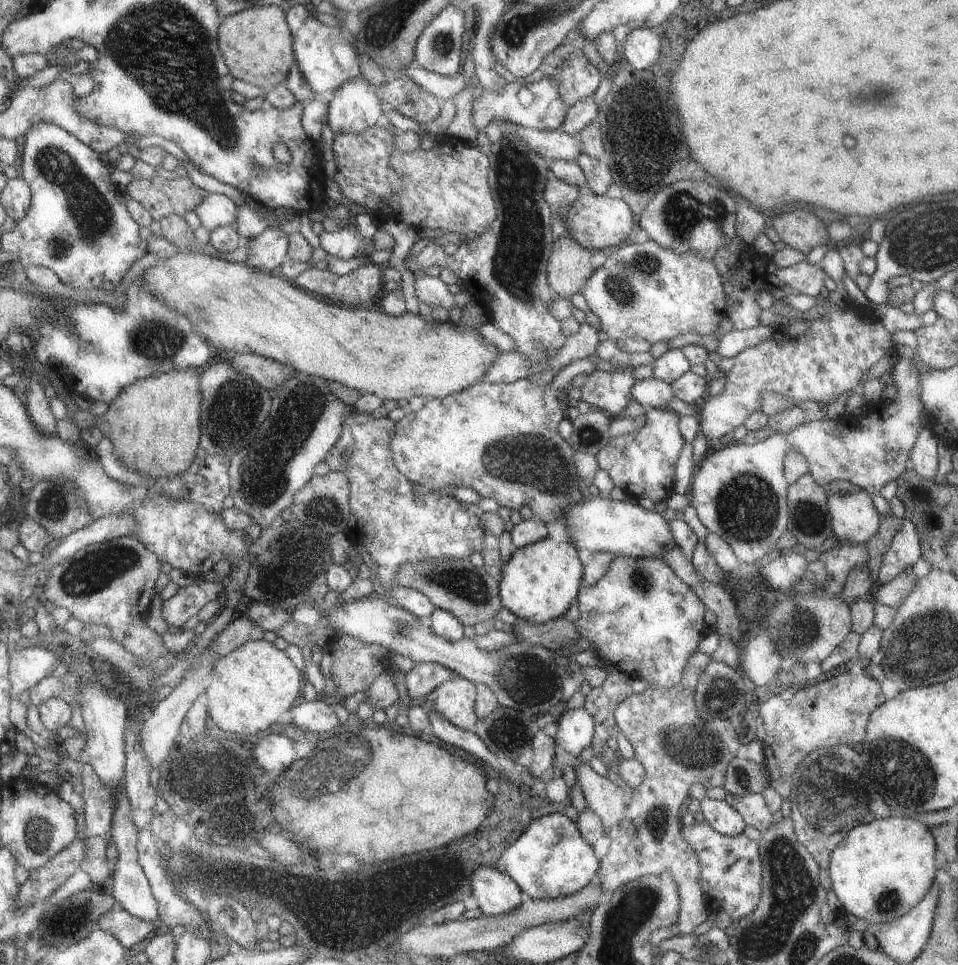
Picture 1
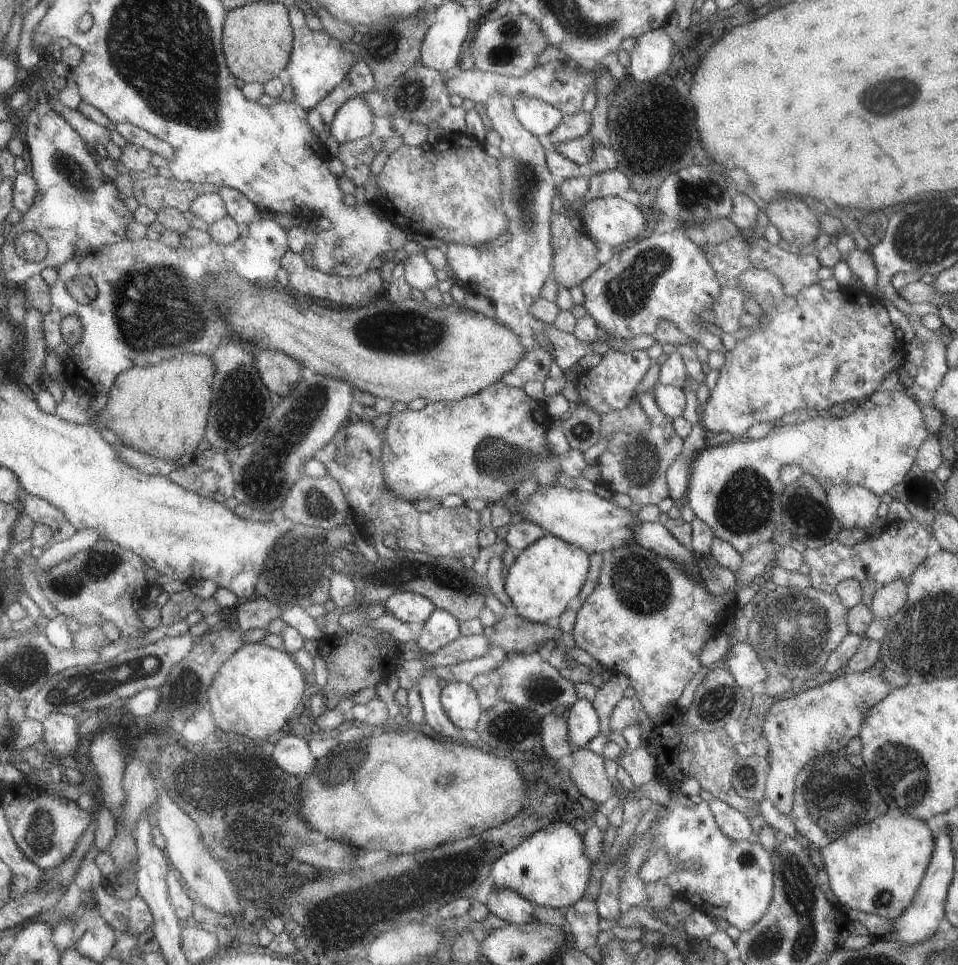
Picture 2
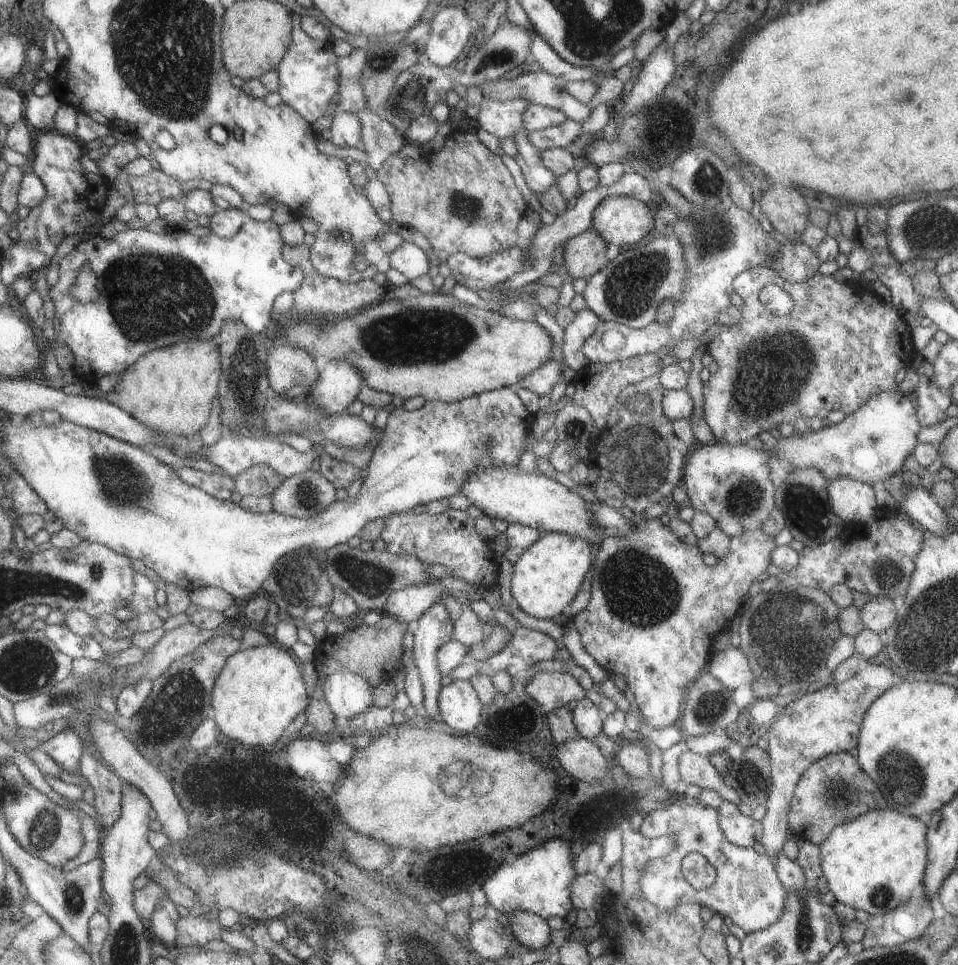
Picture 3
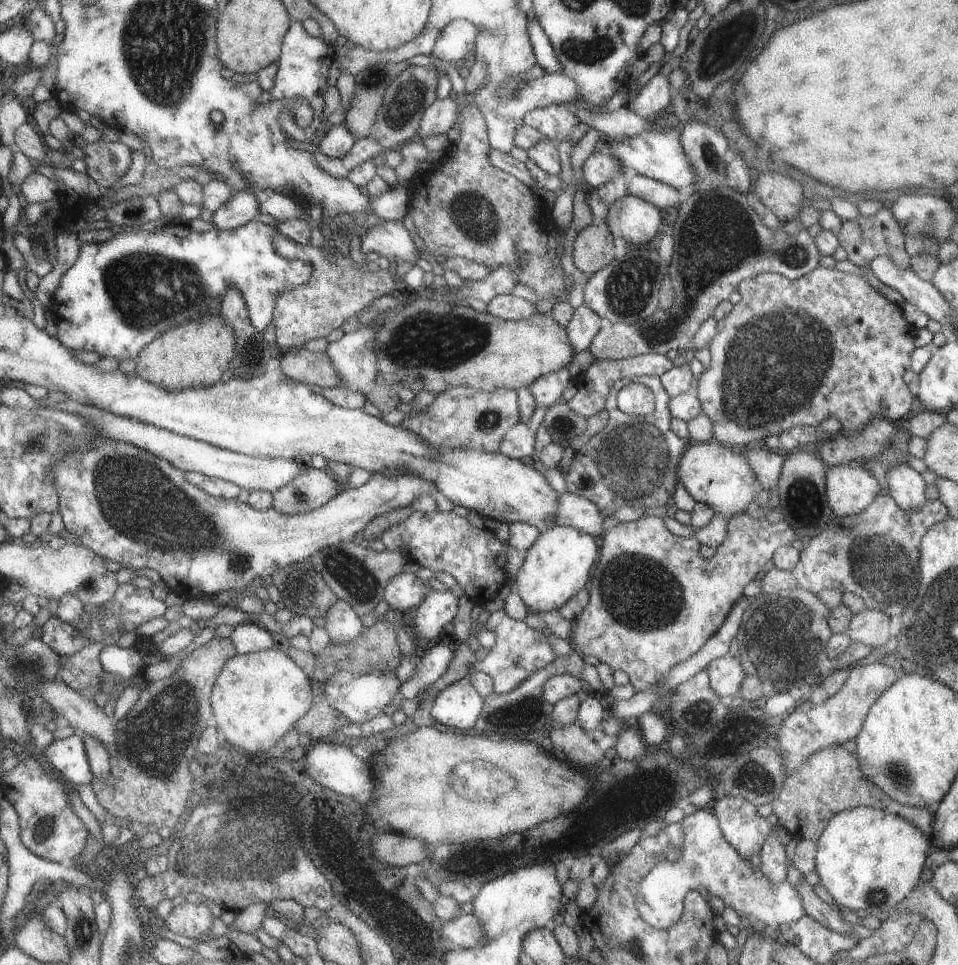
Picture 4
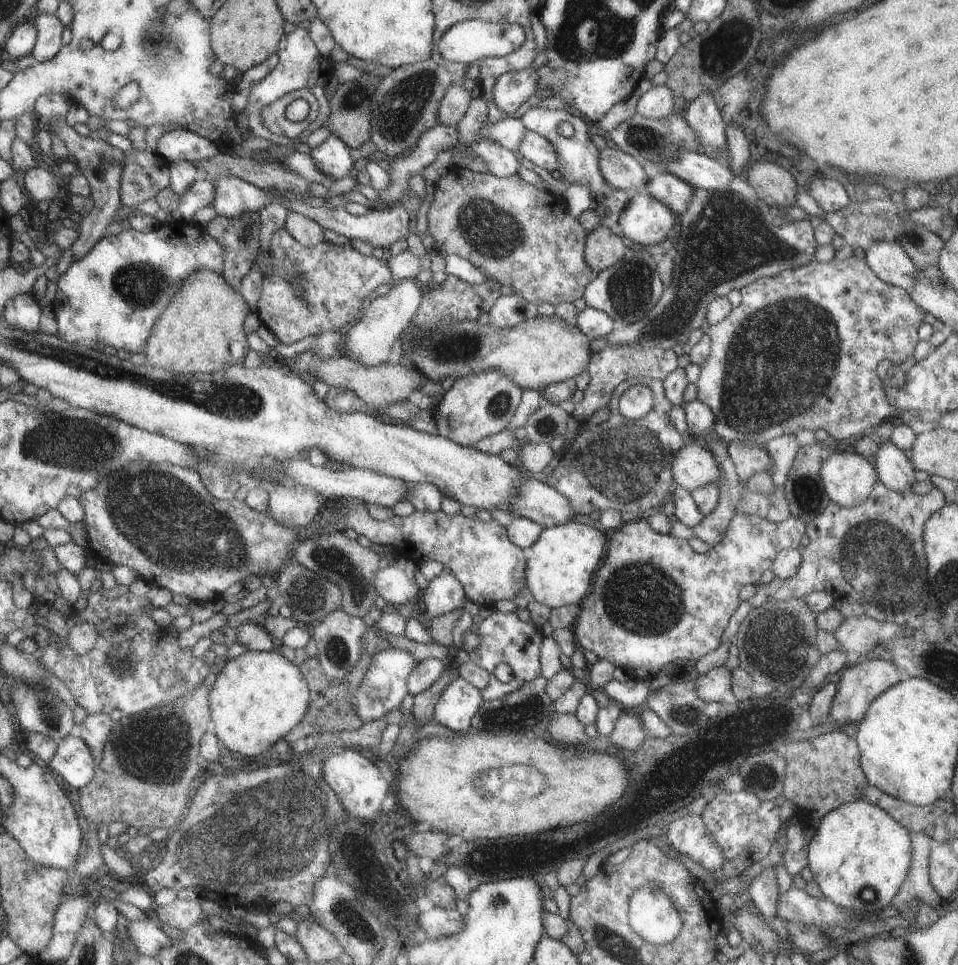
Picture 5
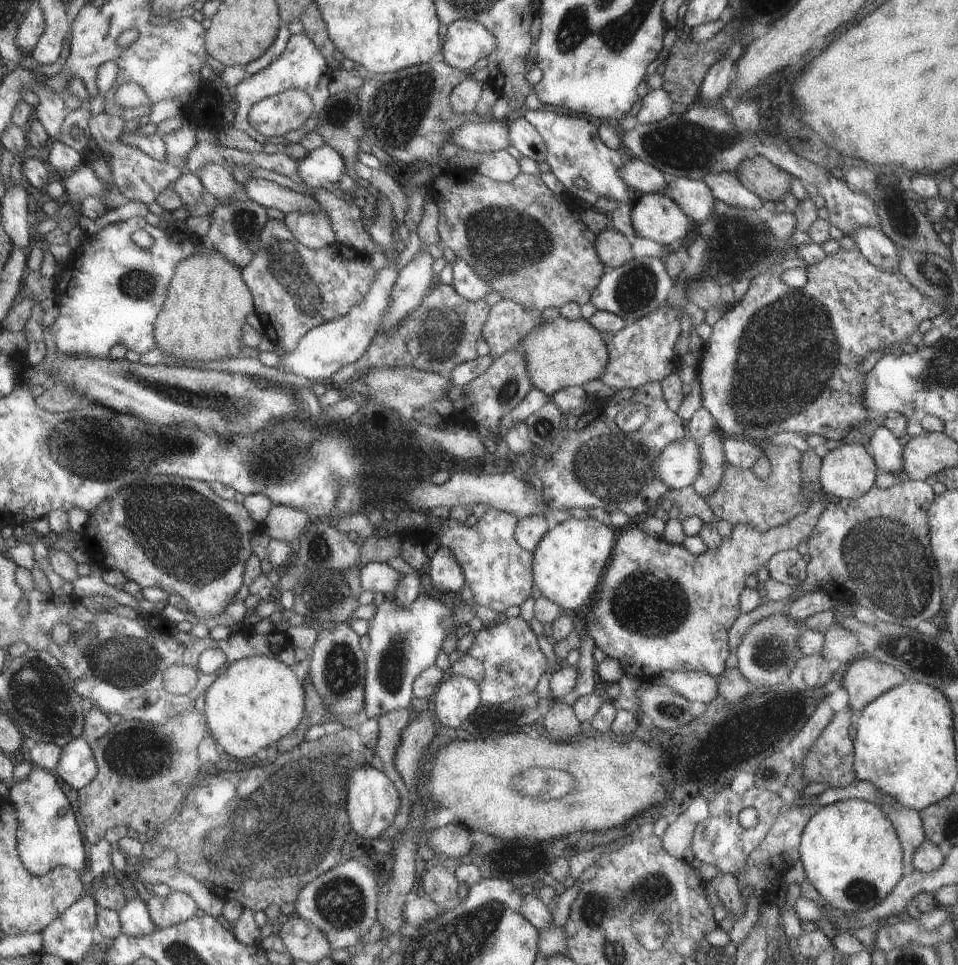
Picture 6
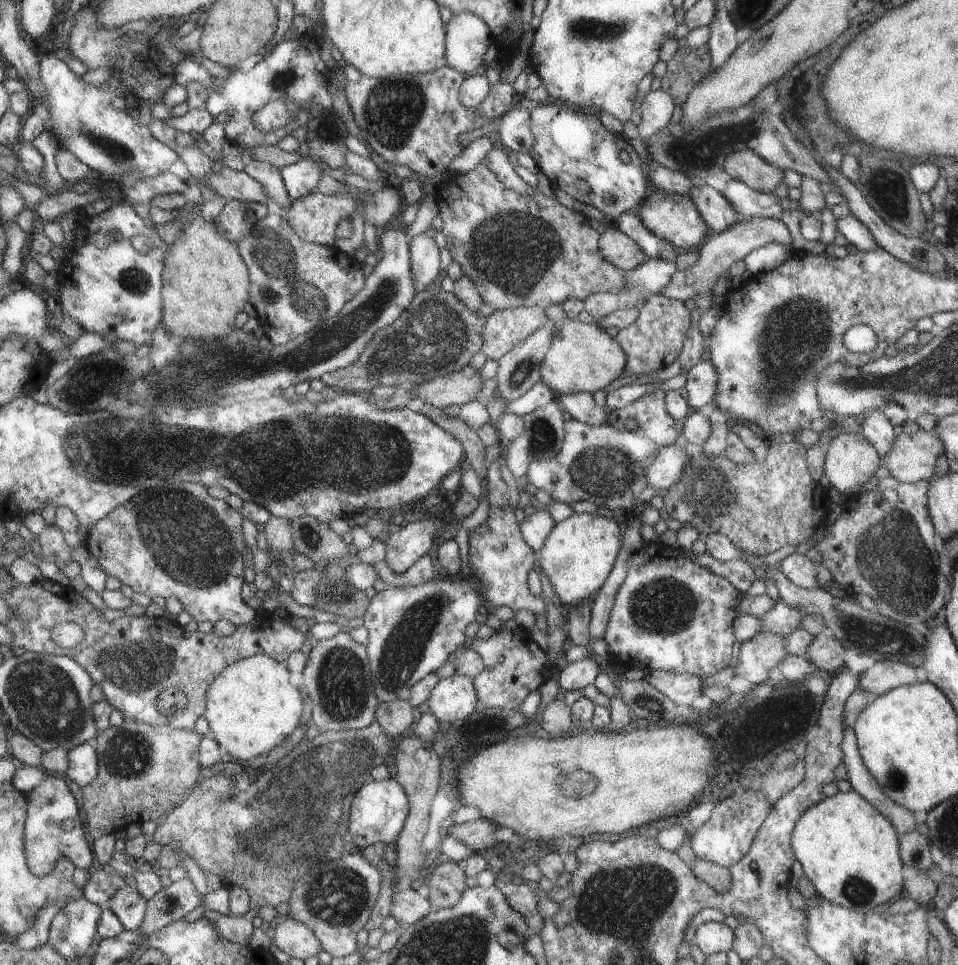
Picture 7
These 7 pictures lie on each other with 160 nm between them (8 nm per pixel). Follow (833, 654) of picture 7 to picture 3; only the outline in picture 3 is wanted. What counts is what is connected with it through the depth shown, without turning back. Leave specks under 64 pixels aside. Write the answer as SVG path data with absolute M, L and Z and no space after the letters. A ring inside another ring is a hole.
M885 596L873 597L859 609L859 620L865 630L883 634L895 622L897 602Z

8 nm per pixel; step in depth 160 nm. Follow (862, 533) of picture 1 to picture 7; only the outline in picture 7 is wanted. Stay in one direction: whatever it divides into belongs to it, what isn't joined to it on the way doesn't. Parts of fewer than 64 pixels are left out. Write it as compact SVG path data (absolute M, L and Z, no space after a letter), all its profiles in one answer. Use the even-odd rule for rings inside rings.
M841 433L834 436L823 453L822 473L830 486L846 498L859 493L859 488L871 478L880 465L880 458L875 449L859 433Z

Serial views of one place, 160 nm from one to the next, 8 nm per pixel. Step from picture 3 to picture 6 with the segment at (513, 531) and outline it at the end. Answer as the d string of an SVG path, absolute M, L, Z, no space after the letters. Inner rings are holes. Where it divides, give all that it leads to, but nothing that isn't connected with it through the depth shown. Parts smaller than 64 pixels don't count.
M539 515L519 519L515 526L515 539L521 548L533 552L533 582L540 596L556 604L562 612L572 613L597 589L615 536L611 526L591 517L567 518L547 529L544 517Z

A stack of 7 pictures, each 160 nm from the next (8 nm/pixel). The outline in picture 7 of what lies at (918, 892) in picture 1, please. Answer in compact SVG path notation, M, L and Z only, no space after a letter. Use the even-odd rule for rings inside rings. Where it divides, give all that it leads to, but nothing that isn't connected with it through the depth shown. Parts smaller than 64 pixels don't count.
M850 789L846 792L837 791L833 796L818 800L813 806L810 806L805 812L802 812L801 816L796 820L790 834L790 848L794 858L797 859L797 862L801 865L804 876L807 877L809 882L813 885L816 895L837 906L865 913L868 910L875 909L879 904L887 904L895 900L902 890L904 875L902 862L898 853L898 839L892 824L880 812L877 812L862 796L855 794L855 792Z

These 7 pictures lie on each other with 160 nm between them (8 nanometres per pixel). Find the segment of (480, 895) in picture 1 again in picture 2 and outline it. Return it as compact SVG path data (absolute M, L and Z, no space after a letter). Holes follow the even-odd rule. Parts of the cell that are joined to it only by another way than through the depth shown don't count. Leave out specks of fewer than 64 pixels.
M507 888L493 889L486 904L493 916L507 923L521 925L535 920L533 917L534 905L523 900L517 892L507 890Z

